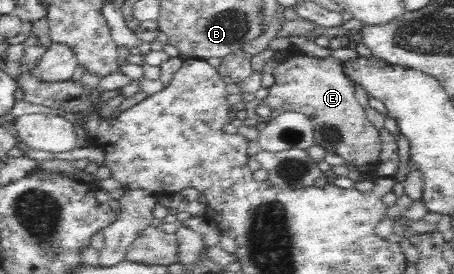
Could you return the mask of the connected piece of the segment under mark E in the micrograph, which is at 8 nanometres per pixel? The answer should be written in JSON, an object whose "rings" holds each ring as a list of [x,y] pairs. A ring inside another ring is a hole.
{"rings":[[[293,52],[273,70],[275,83],[263,99],[255,99],[246,104],[248,118],[256,118],[257,106],[269,106],[271,115],[257,117],[268,123],[283,112],[301,112],[312,119],[313,144],[321,146],[326,153],[337,154],[351,168],[366,177],[373,172],[381,152],[381,137],[365,115],[365,109],[355,97],[355,80],[347,75],[343,62],[334,57],[318,59],[301,52]]]}

